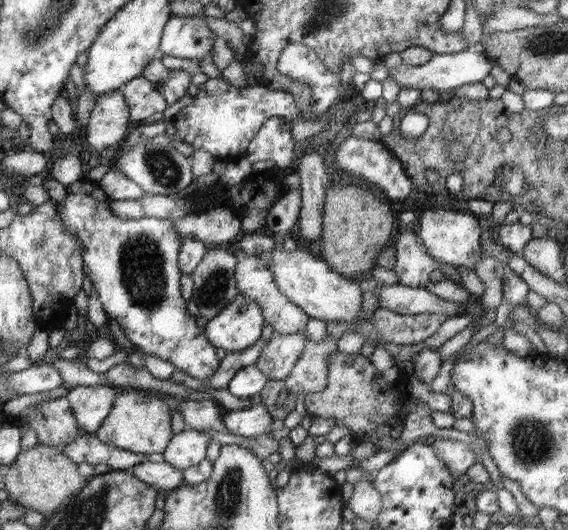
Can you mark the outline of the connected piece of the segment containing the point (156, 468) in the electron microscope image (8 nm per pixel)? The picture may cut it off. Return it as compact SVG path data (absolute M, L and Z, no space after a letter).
M148 459L133 466L133 476L143 480L150 486L158 486L162 492L177 490L185 484L184 471L179 470L173 464L153 463Z

